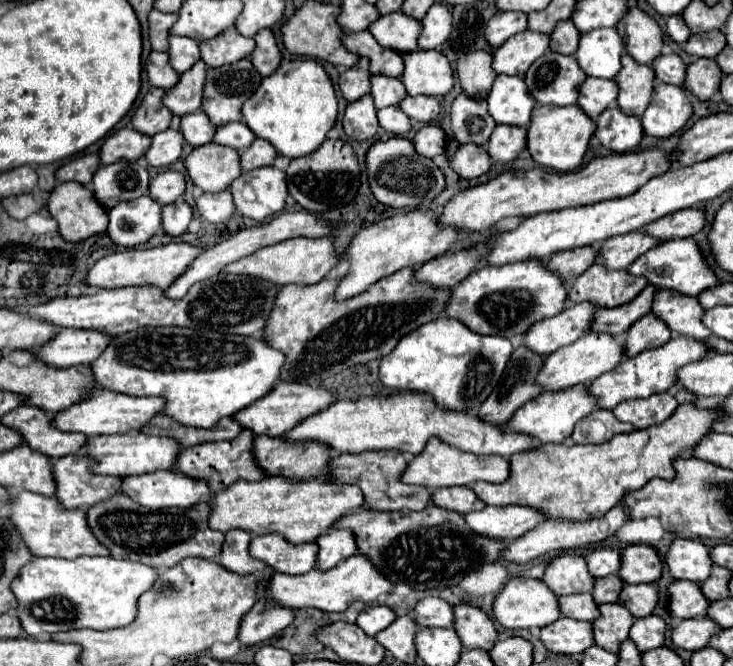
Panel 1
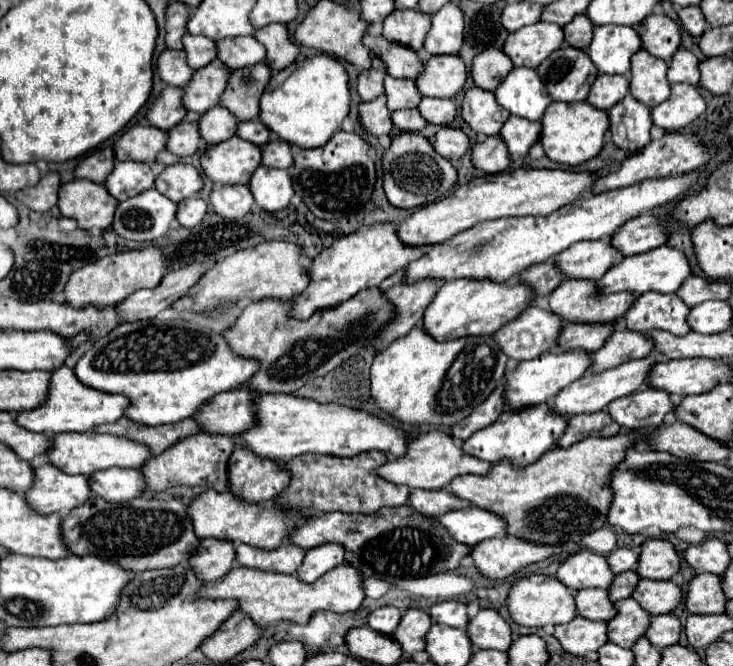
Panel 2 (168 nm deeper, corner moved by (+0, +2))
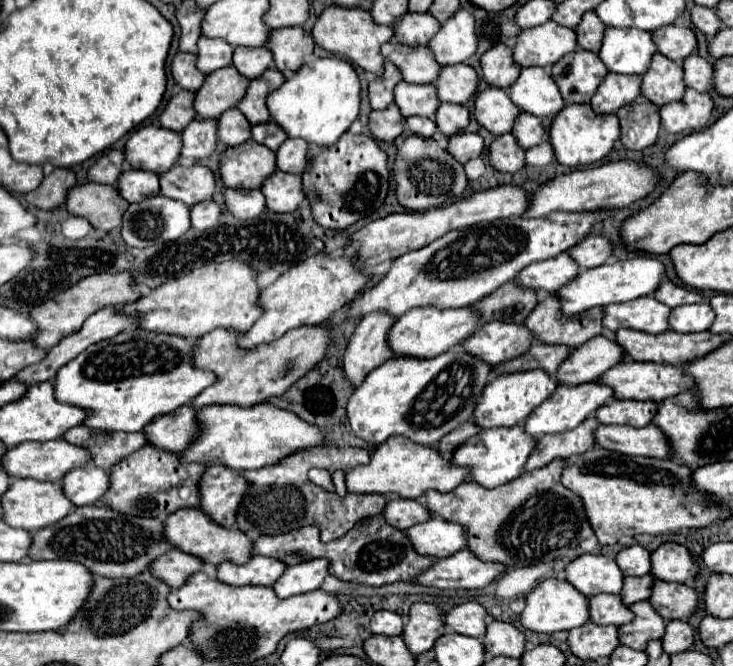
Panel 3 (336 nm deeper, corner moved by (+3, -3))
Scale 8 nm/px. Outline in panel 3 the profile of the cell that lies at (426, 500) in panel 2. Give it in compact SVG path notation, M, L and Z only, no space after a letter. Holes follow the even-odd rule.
M392 498L382 514L388 524L402 530L406 530L408 526L416 526L416 522L426 522L432 516L422 502L406 498Z

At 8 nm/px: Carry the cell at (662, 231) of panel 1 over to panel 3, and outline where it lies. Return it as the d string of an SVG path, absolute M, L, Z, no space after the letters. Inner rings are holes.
M596 234L586 236L578 246L570 250L572 258L578 262L582 270L606 264L606 258L610 258L612 252L614 252L612 242L606 236L596 236Z

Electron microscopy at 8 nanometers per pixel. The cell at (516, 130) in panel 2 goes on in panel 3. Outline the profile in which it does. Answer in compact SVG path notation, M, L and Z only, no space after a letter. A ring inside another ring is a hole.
M522 112L514 122L512 136L516 138L516 142L520 142L520 148L528 150L548 140L548 126L550 126L550 118L536 118L532 114Z

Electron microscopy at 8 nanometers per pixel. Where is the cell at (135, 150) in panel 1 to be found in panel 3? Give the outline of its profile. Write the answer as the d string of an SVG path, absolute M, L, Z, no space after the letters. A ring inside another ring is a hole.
M142 126L130 134L124 146L124 156L126 162L144 162L144 164L130 164L132 168L164 174L176 164L180 148L182 138L178 132L164 130L160 126Z

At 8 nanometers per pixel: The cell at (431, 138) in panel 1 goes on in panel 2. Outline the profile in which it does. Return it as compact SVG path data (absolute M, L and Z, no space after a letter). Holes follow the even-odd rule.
M443 127L435 135L435 151L447 159L461 159L469 149L469 137L461 129Z

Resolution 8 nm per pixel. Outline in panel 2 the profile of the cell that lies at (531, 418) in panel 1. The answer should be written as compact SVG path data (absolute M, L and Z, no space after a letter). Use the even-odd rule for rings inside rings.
M537 405L535 409L521 409L521 413L505 411L493 425L471 435L463 443L463 451L477 459L489 461L491 465L507 459L511 461L513 467L521 469L525 465L535 463L545 451L555 447L555 441L559 441L563 429L565 429L563 417L551 417L551 413L547 413L547 405Z

